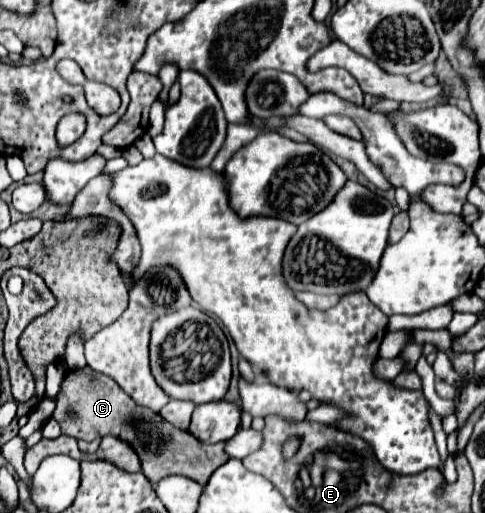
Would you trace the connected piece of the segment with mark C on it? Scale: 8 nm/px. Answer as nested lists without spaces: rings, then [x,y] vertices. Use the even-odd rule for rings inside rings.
[[[90,366],[66,372],[56,396],[54,417],[62,428],[62,434],[74,436],[78,440],[92,442],[98,436],[102,438],[110,434],[128,442],[140,458],[142,474],[152,484],[156,484],[164,476],[180,474],[204,486],[204,482],[208,482],[212,472],[228,460],[224,452],[224,442],[202,444],[190,432],[178,430],[170,422],[164,422],[160,414],[134,404],[132,398],[124,394],[124,390],[120,390],[120,386],[112,378],[94,372]],[[70,412],[76,412],[78,418],[72,418]]]

